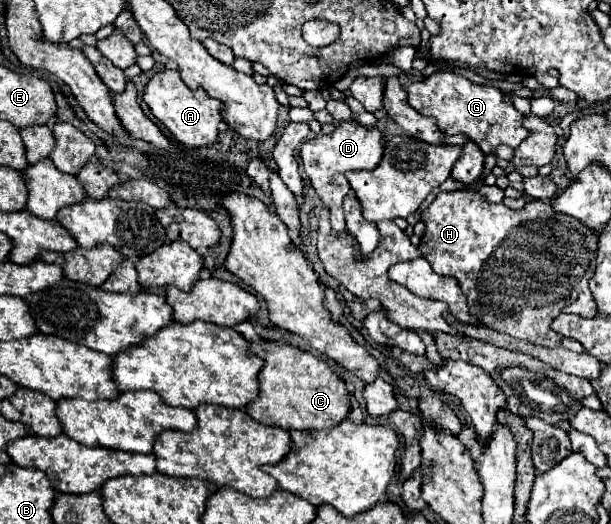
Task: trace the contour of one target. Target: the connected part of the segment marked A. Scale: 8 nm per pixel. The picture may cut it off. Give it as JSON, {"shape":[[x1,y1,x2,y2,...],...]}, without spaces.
{"shape":[[160,70,156,72,144,88,142,100,148,104,152,114,170,130,178,144,188,148,204,148,218,140,218,124,222,122,224,102,208,98,204,90,190,90,178,70]]}

